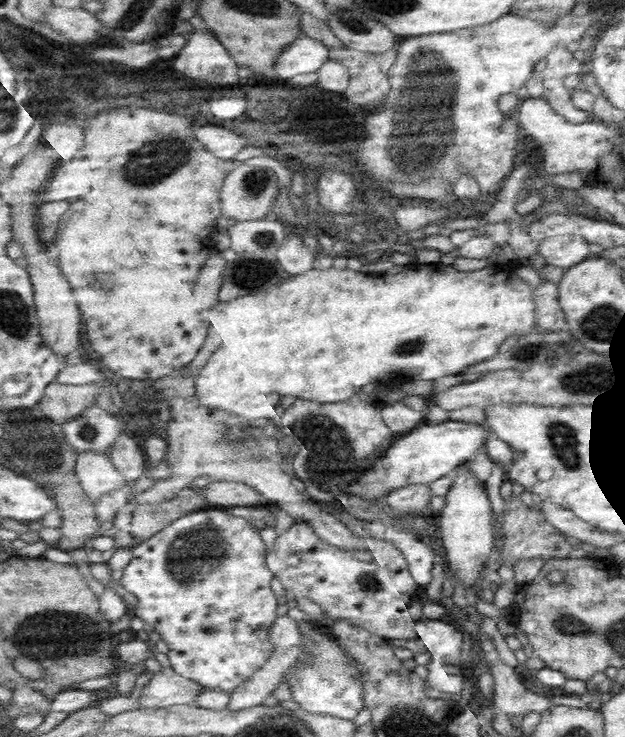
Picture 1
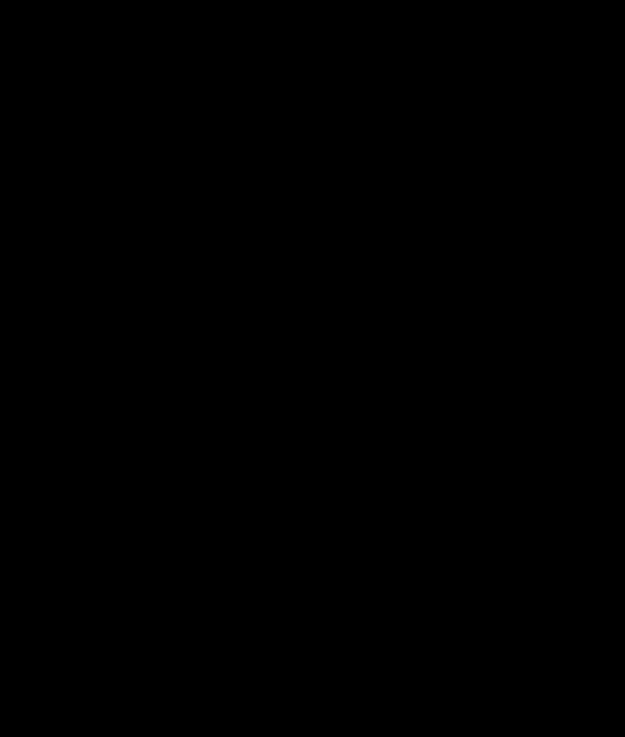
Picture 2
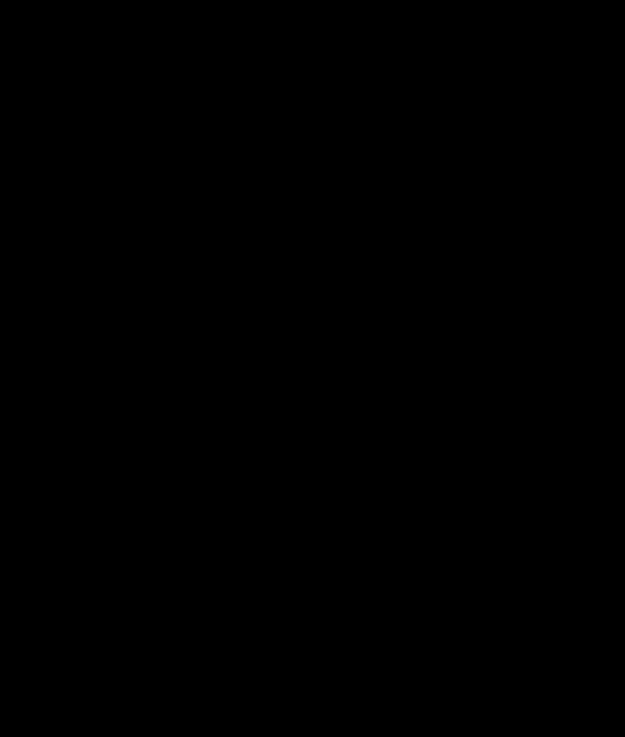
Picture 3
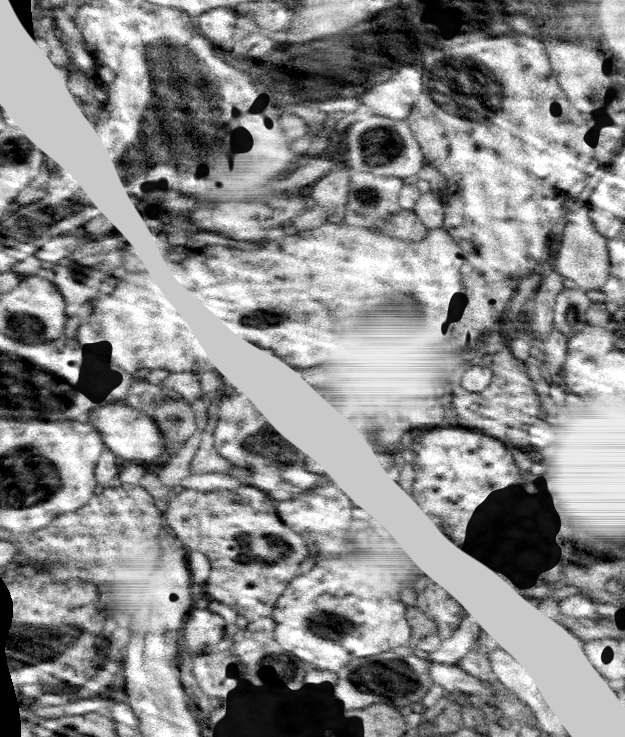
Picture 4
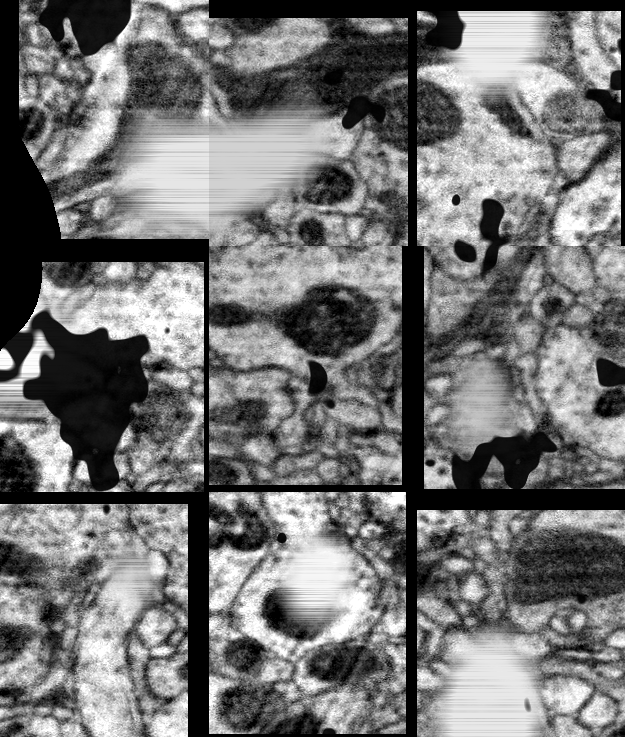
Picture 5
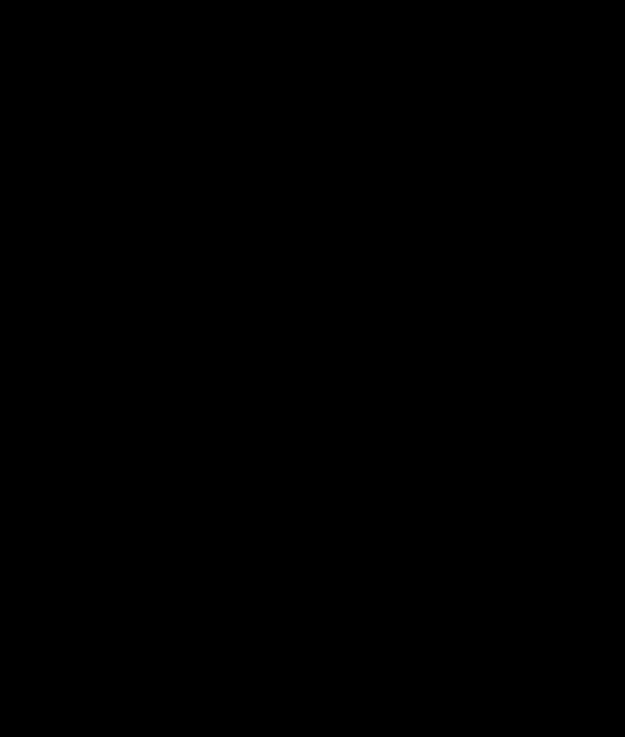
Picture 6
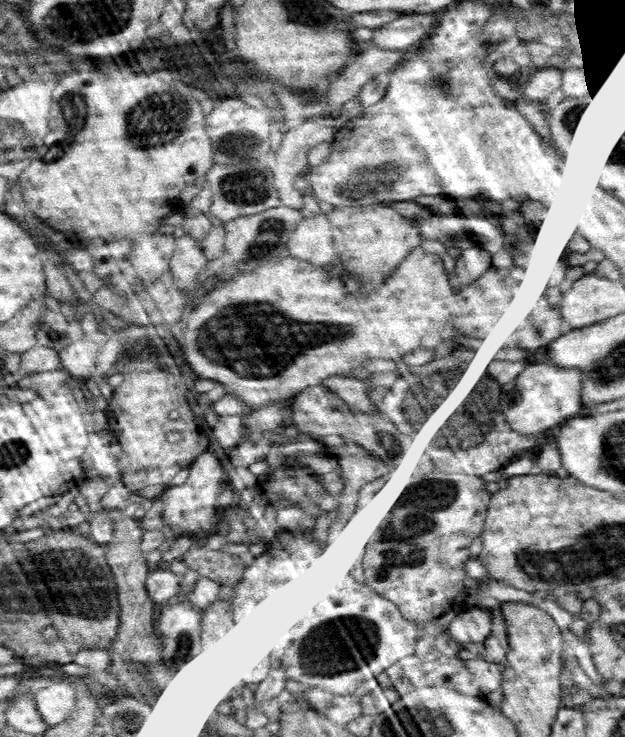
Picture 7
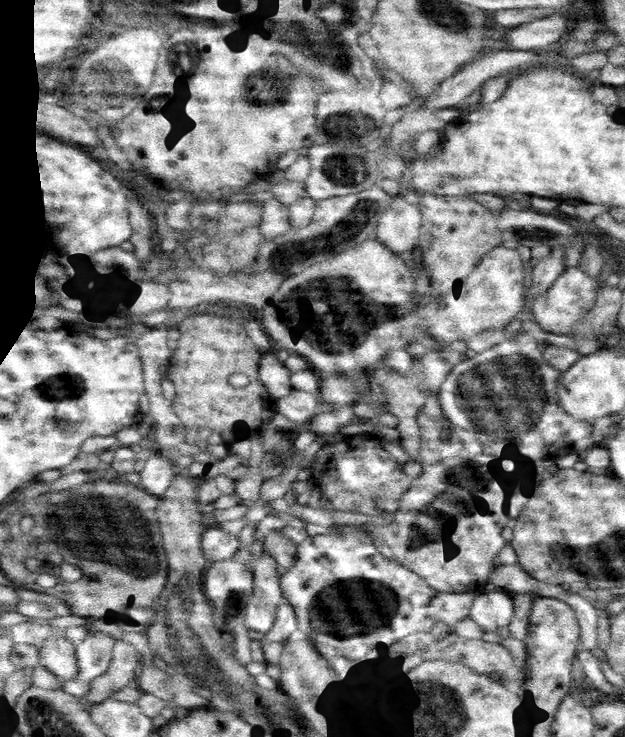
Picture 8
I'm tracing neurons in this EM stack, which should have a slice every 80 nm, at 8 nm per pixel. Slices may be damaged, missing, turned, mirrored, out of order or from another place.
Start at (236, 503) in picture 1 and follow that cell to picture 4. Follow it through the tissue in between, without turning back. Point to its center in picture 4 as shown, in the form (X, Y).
(428, 411)

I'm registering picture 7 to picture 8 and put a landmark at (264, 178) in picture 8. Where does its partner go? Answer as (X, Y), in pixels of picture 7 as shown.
(167, 210)

